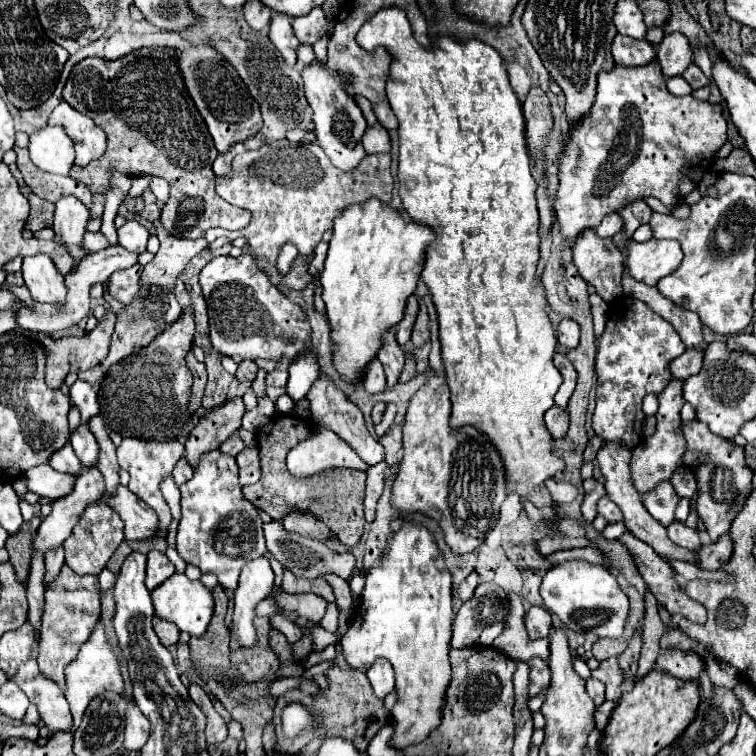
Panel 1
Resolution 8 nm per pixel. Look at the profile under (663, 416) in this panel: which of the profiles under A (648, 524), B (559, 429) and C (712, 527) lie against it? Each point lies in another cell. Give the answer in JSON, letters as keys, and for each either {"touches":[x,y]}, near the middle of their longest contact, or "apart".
{"A":{"touches":[630,478]},"B":"apart","C":{"touches":[686,444]}}

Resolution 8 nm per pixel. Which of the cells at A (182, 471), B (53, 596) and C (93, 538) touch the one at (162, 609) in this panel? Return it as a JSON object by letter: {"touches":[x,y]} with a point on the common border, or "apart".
{"A":"apart","B":"apart","C":"apart"}

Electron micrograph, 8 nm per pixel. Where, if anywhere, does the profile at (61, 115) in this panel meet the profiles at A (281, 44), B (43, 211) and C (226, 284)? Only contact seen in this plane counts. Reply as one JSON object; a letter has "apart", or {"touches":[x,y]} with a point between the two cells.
{"A":"apart","B":"apart","C":"apart"}

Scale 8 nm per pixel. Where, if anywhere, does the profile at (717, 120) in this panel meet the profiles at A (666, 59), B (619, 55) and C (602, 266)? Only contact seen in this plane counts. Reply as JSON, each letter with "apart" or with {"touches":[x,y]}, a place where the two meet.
{"A":{"touches":[661,70]},"B":{"touches":[635,66]},"C":{"touches":[580,235]}}

